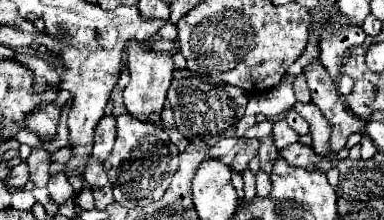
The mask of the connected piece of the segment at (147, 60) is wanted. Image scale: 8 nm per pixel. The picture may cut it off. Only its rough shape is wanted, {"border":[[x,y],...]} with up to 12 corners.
{"border":[[128,43],[126,111],[146,123],[164,109],[172,55]]}

